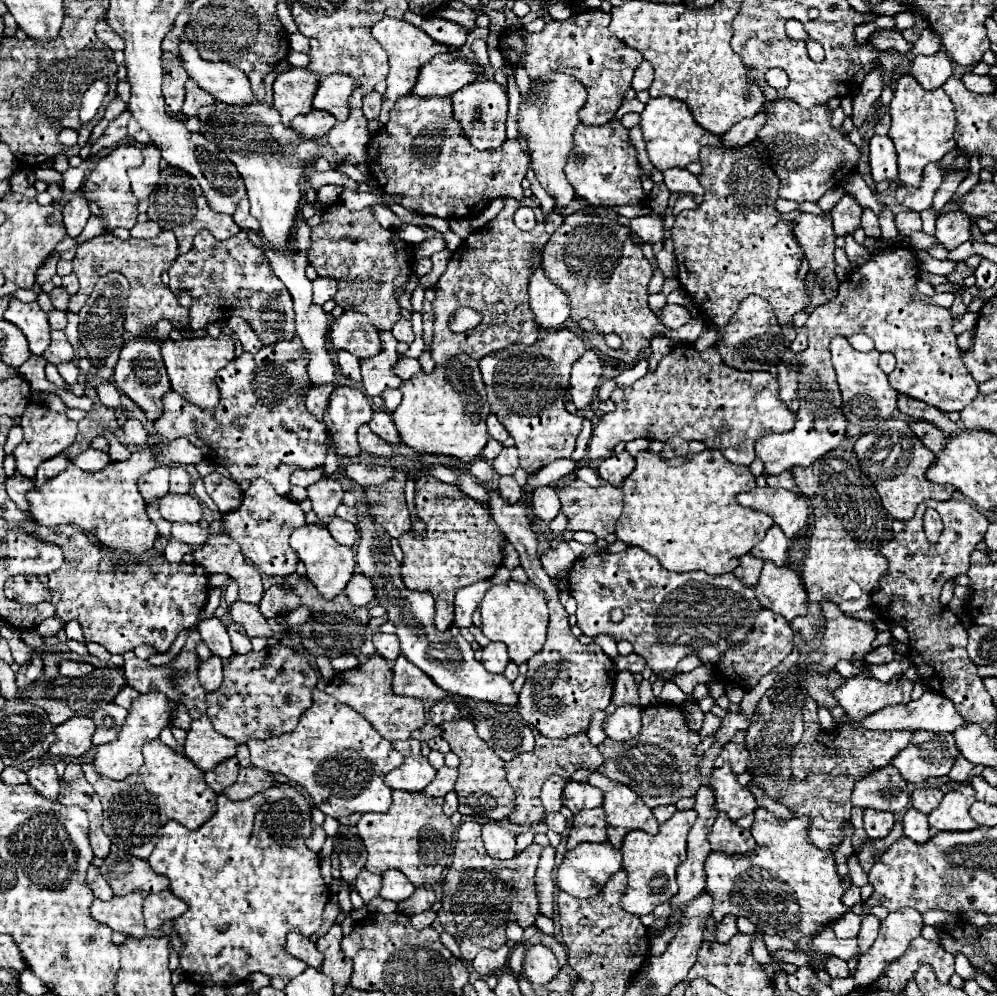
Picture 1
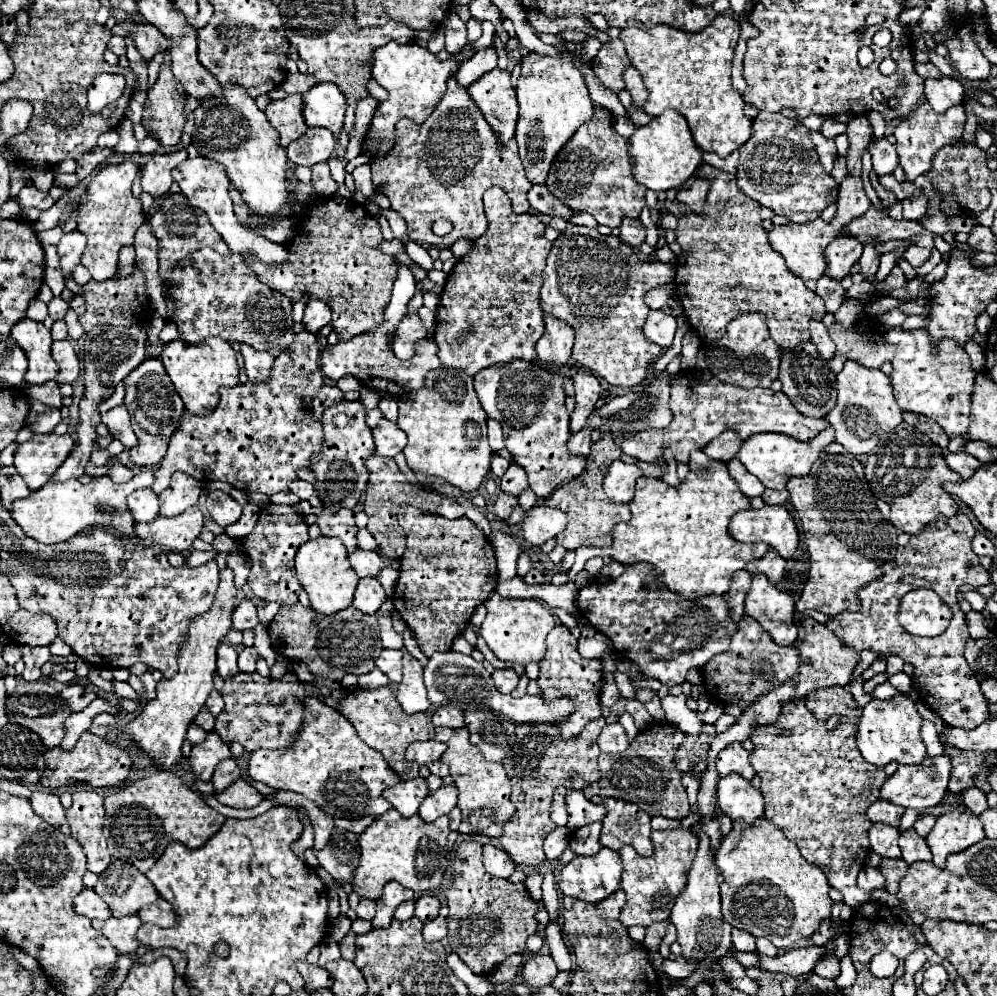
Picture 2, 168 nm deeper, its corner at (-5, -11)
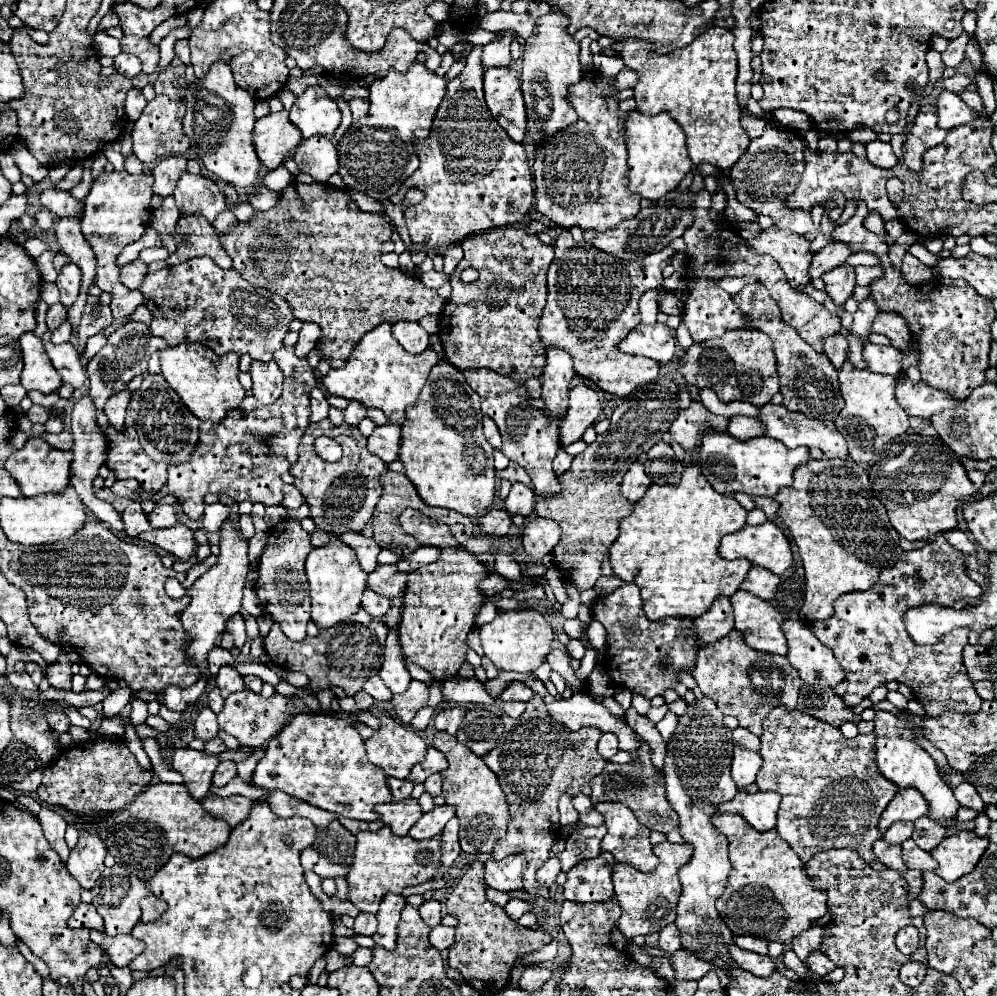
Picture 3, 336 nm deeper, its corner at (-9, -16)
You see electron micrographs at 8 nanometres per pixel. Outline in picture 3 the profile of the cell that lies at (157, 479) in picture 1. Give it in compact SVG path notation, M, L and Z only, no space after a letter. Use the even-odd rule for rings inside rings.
M131 502L125 510L123 510L123 522L125 522L125 532L127 536L135 538L139 532L151 530L151 524L147 520L147 512L141 508L139 502Z

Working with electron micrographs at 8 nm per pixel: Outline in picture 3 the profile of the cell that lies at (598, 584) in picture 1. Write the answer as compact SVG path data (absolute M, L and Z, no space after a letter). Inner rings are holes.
M625 582L613 594L601 596L593 602L593 618L607 630L607 656L605 670L609 678L633 694L653 698L679 684L679 672L689 672L697 660L701 644L693 636L693 620L689 618L663 618L649 622L641 608L637 584Z

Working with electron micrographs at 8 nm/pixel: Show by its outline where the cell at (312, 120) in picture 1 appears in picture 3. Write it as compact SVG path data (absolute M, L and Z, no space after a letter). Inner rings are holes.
M313 136L303 140L295 152L293 160L301 172L311 174L317 182L327 182L339 170L339 156L335 144L325 136Z

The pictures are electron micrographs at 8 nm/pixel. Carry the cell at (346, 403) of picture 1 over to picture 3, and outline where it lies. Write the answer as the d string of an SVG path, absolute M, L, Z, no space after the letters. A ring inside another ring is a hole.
M329 418L307 428L299 446L299 460L291 466L291 474L297 478L295 486L311 506L311 518L315 520L317 528L335 536L341 536L347 530L363 532L381 496L379 476L383 472L387 472L387 464L367 450L367 438L359 432L359 428L351 424L333 426ZM319 436L329 436L343 448L343 458L339 462L325 462L315 454L313 442Z

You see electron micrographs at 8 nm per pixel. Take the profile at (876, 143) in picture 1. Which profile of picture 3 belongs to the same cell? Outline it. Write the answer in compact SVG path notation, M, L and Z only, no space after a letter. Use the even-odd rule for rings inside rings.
M873 140L867 144L867 160L879 168L893 168L897 164L897 156L891 150L891 144L881 140Z

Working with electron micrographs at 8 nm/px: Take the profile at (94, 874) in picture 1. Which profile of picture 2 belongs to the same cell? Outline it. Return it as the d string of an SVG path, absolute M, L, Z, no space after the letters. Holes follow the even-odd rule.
M83 889L75 901L73 901L73 911L77 911L77 915L89 917L89 919L109 919L109 907L105 907L105 901L97 897L95 891L91 889Z

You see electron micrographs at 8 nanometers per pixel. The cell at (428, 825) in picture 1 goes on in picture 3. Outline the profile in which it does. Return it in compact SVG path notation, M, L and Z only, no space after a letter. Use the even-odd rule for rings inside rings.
M389 826L377 832L359 832L355 860L347 874L349 900L361 910L377 914L379 902L385 894L401 894L407 886L425 884L439 876L441 870L441 834L435 840L413 840L405 836L393 836Z

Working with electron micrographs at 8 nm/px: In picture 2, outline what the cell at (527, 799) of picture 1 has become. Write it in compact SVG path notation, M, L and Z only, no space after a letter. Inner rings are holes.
M599 717L583 727L583 731L573 739L561 739L559 731L547 723L515 723L515 737L519 739L515 755L503 759L503 767L511 781L513 793L511 801L517 807L515 815L503 823L501 847L511 855L519 867L539 869L545 861L543 841L557 827L549 817L549 805L553 801L553 791L559 785L567 789L585 789L599 779L599 747L597 737L605 727L605 719Z

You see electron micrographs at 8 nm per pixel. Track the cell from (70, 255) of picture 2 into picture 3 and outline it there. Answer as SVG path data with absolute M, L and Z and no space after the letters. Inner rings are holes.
M67 262L57 276L57 288L61 292L61 302L65 308L69 308L81 290L81 268L75 262Z

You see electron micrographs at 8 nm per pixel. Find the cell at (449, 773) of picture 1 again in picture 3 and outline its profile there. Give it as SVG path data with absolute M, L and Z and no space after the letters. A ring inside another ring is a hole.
M443 804L443 806L435 806L431 812L425 812L417 824L409 830L409 836L413 836L415 840L425 840L425 838L433 838L437 836L437 832L443 832L445 824L455 816L453 806Z

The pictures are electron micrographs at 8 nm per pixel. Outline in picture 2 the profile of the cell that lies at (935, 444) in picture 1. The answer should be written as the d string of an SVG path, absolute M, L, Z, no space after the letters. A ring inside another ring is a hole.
M945 451L945 461L949 463L949 467L953 467L953 471L957 471L963 479L969 479L979 467L981 467L981 461L977 461L973 455L969 453L949 453Z

